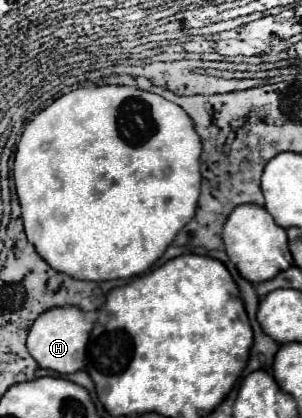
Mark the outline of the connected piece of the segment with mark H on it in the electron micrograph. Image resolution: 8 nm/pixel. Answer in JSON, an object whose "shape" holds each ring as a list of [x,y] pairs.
{"shape":[[[55,306],[53,310],[45,310],[45,314],[33,322],[27,336],[27,350],[41,368],[59,374],[73,374],[85,368],[85,350],[91,330],[93,320],[83,310],[77,310],[77,306]]]}

